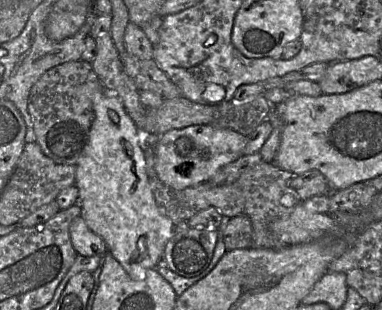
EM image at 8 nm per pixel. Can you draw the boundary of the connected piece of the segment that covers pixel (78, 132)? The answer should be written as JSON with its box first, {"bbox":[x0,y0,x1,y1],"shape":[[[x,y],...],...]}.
{"bbox":[28,60,103,165],"shape":[[[83,60],[66,62],[47,70],[32,86],[28,112],[36,142],[47,157],[58,164],[76,165],[94,120],[94,96],[103,91],[91,63]]]}

